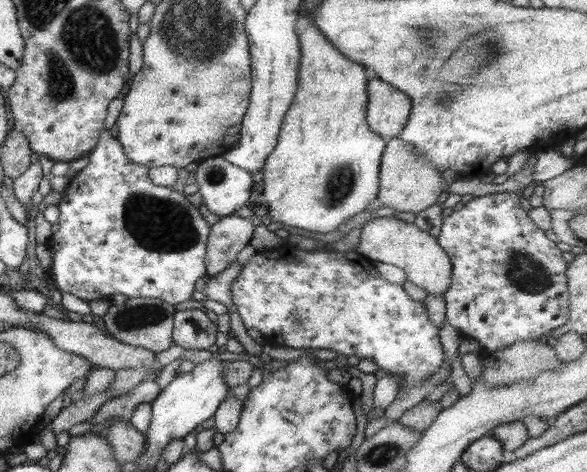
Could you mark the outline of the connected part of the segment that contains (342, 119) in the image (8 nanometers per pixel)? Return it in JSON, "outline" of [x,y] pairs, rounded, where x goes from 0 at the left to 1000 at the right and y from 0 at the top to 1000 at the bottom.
{"outline":[[[530,49],[509,70],[514,123],[504,203],[487,235],[474,303],[455,331],[443,403],[457,434],[457,456],[472,472],[564,494],[608,451],[641,432],[647,403],[646,373],[658,294],[630,275],[624,254],[625,174],[632,157],[610,133],[591,125]]]}

